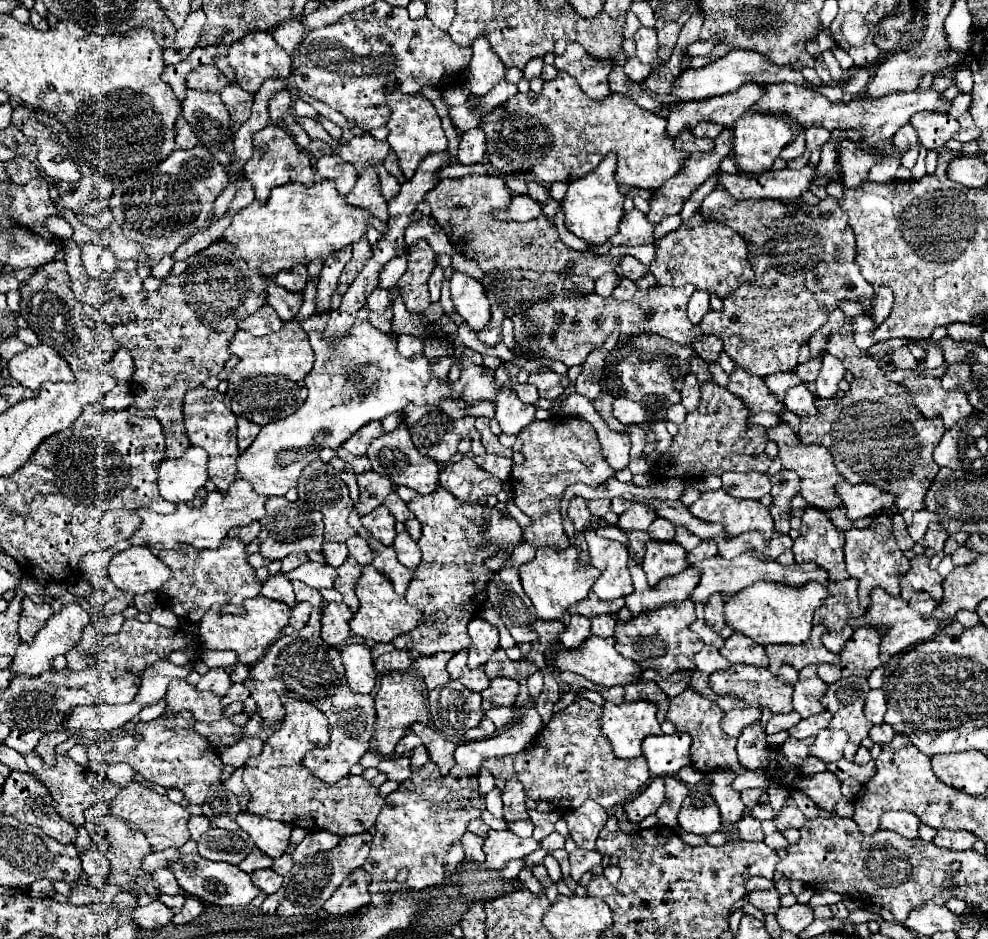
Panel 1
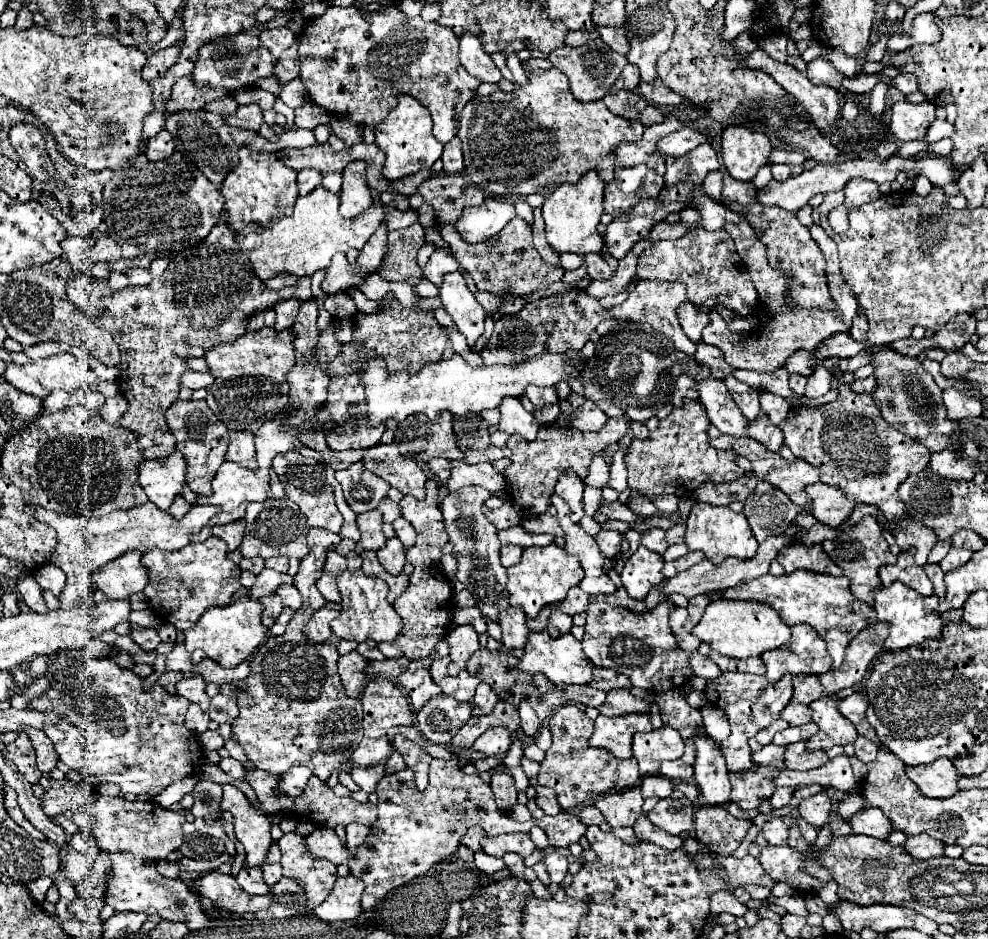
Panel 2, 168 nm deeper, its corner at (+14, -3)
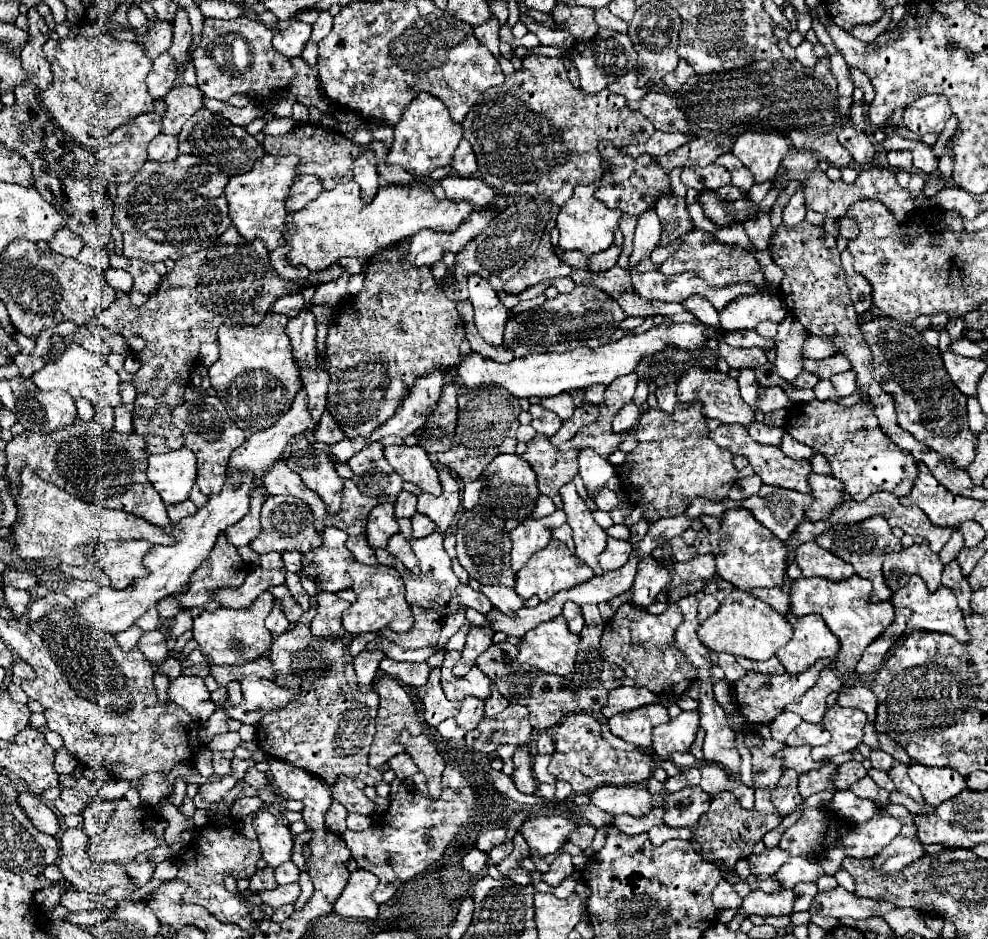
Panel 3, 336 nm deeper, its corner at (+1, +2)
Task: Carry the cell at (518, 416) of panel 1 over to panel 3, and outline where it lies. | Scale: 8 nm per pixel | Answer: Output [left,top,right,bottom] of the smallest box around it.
[529,405,563,437]

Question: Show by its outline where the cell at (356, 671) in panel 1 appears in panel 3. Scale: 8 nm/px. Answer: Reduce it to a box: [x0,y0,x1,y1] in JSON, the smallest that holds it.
[353,651,385,691]

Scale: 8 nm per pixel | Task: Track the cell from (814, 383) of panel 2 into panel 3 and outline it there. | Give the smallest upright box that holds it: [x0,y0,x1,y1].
[831,371,855,397]

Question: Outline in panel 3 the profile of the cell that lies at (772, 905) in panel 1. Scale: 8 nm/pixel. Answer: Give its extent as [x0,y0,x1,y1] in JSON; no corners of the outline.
[713,879,741,911]

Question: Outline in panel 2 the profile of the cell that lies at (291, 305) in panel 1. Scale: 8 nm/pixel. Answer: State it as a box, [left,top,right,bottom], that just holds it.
[274,298,300,330]

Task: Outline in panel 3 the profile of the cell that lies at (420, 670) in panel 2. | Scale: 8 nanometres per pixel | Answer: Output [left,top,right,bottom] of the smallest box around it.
[415,669,461,727]

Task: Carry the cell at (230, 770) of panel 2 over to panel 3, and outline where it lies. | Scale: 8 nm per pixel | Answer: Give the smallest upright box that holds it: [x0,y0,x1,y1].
[243,769,269,789]

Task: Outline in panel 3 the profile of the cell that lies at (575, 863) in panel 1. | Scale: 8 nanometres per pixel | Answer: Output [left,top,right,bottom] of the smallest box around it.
[541,853,575,887]

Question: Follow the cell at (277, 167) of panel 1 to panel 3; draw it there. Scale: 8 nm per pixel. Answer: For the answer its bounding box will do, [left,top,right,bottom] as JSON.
[225,155,299,251]

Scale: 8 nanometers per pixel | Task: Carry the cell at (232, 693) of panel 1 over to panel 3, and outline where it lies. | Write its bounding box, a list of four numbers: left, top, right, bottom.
[227,675,299,725]

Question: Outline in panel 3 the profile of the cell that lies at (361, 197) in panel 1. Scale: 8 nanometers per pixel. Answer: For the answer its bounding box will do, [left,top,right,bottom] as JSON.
[353,149,379,203]

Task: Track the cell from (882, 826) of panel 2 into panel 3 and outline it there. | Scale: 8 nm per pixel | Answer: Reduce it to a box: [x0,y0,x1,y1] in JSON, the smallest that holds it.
[829,791,877,823]

